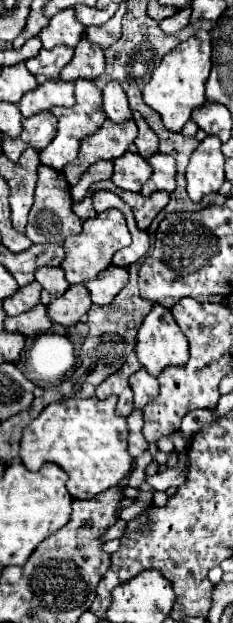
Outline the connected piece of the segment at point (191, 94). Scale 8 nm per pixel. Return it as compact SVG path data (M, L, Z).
M198 30L188 40L180 42L174 50L170 50L160 66L154 70L150 82L144 88L144 102L156 110L168 130L180 132L182 126L190 120L192 110L196 106L202 106L206 102L204 96L204 84L210 74L210 54L212 54L212 42L210 34L206 30Z

